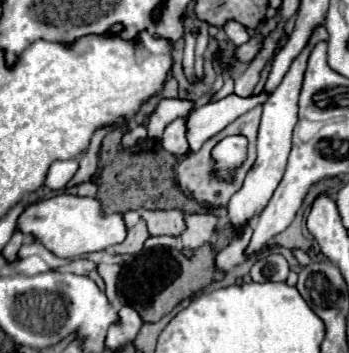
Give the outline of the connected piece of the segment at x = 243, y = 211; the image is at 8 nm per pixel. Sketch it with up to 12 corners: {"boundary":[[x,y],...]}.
{"boundary":[[317,25],[263,103],[257,161],[229,199],[241,231],[273,197],[291,151],[297,101]]}

